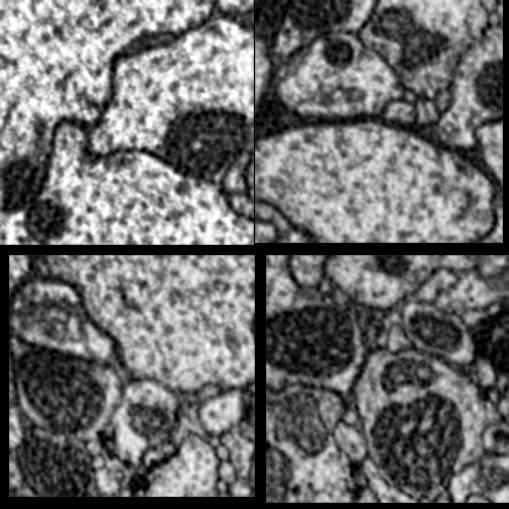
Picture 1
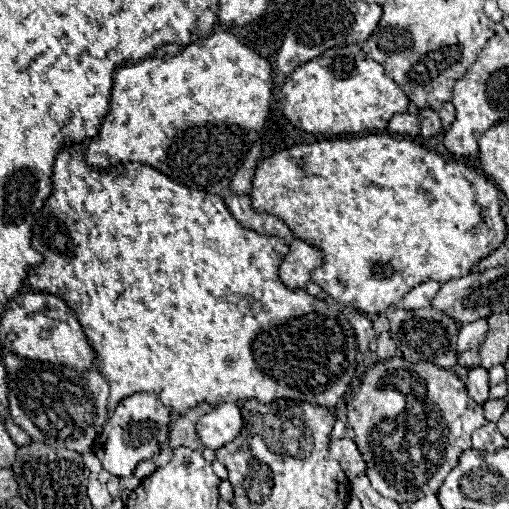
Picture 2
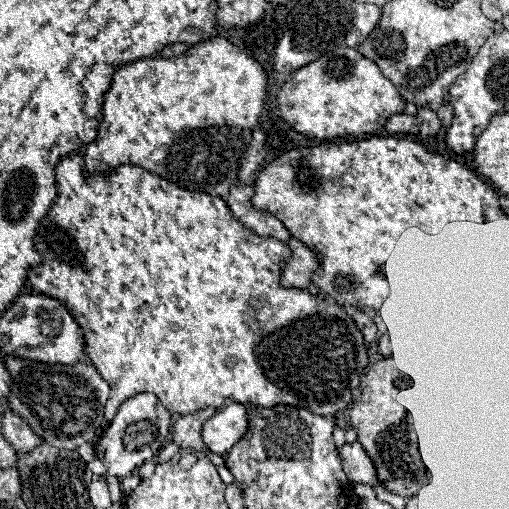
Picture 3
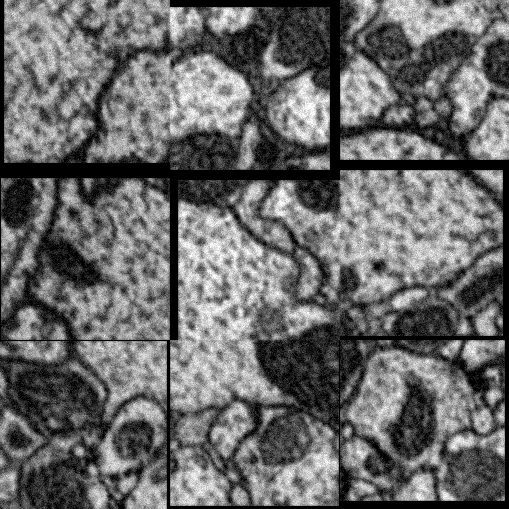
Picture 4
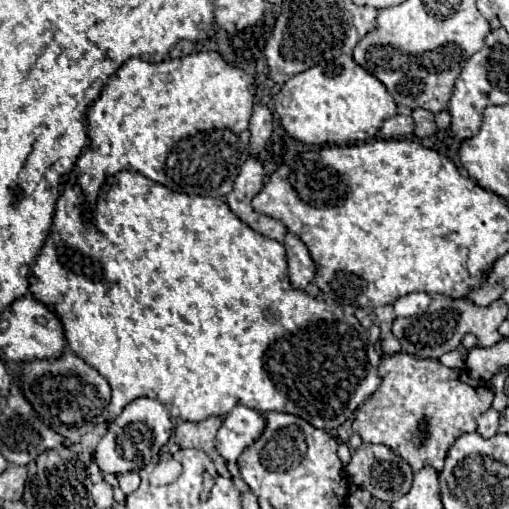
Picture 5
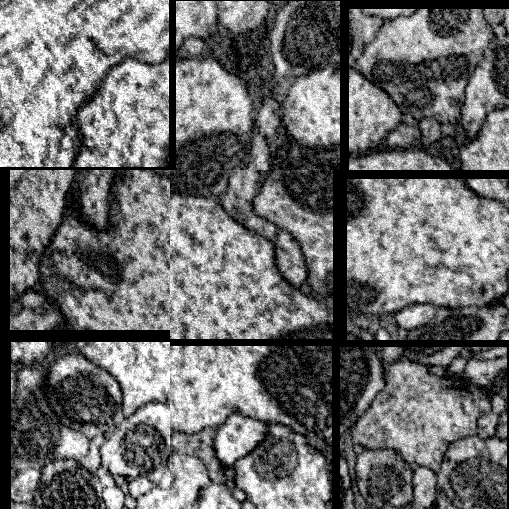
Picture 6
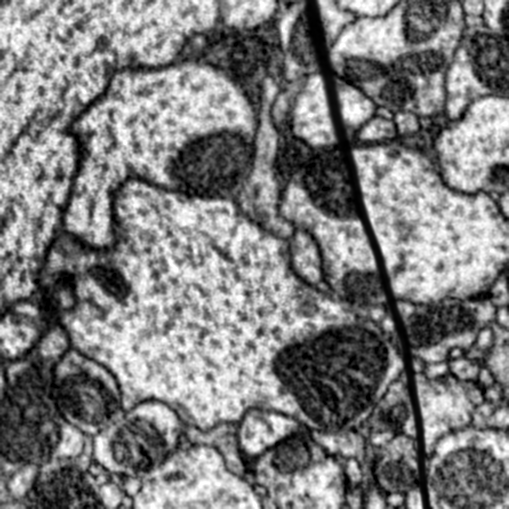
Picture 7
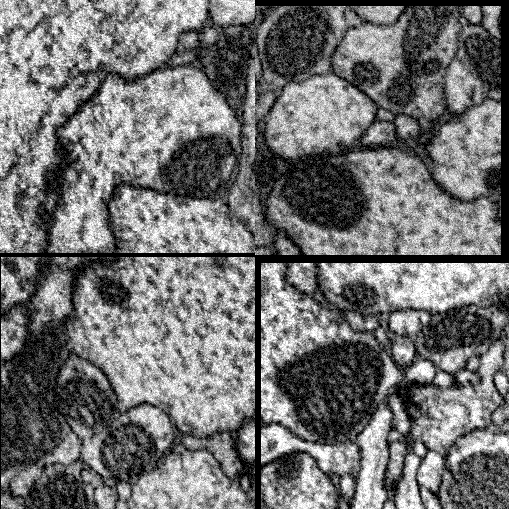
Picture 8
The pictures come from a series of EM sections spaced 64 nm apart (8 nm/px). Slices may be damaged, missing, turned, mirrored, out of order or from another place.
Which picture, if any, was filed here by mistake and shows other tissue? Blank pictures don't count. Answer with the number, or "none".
none

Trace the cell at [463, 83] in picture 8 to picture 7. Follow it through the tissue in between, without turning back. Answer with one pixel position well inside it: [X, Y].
[485, 65]

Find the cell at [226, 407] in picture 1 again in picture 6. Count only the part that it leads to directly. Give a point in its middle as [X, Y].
[240, 435]

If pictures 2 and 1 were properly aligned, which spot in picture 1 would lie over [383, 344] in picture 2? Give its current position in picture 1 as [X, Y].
[394, 338]

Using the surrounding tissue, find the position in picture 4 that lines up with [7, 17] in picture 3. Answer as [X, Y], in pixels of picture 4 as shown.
[10, 10]

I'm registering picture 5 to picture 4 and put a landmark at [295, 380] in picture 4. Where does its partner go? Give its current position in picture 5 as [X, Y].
[295, 383]

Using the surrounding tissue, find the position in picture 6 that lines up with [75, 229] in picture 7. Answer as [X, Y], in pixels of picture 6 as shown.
[79, 220]

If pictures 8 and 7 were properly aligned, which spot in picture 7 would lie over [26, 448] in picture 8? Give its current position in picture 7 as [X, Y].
[31, 445]

